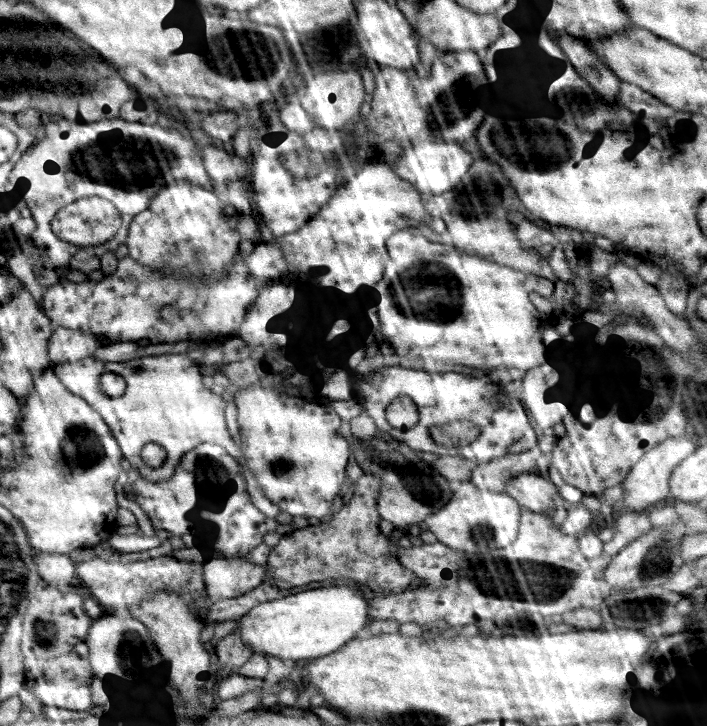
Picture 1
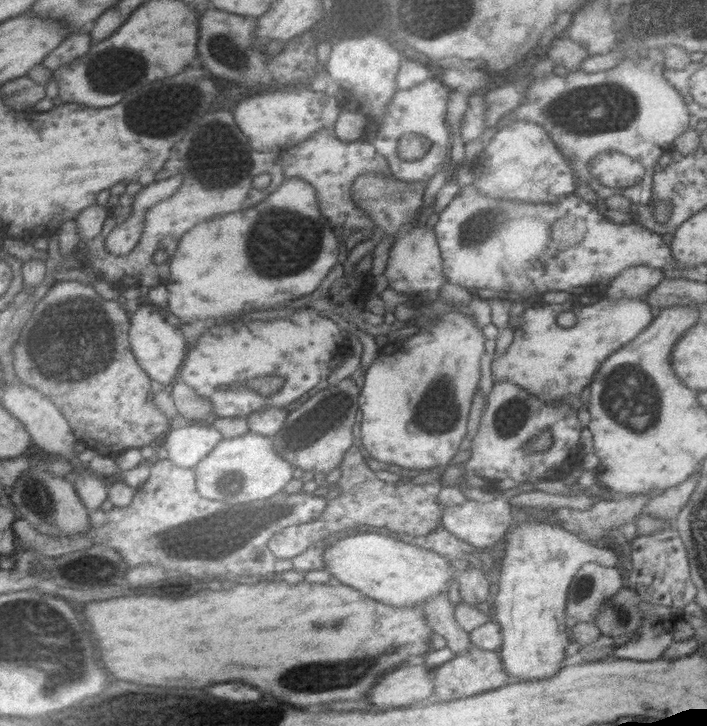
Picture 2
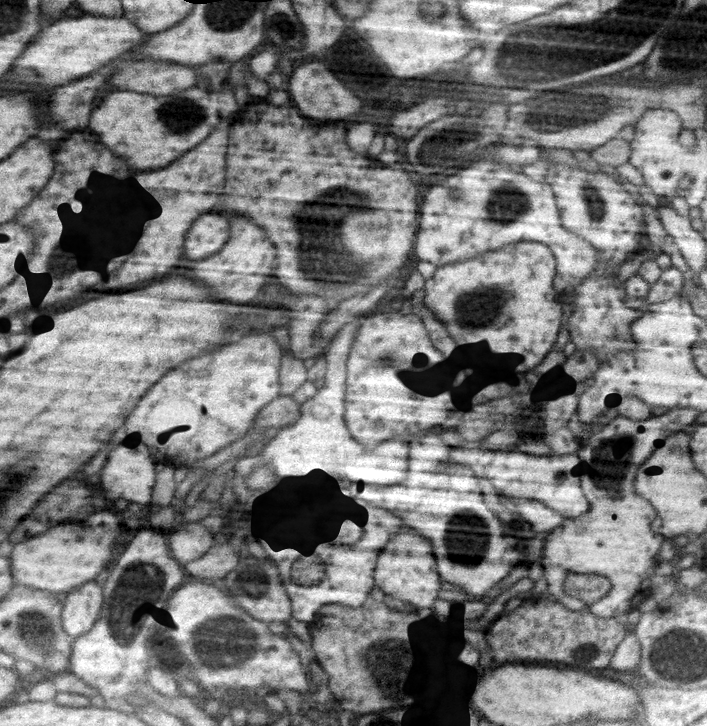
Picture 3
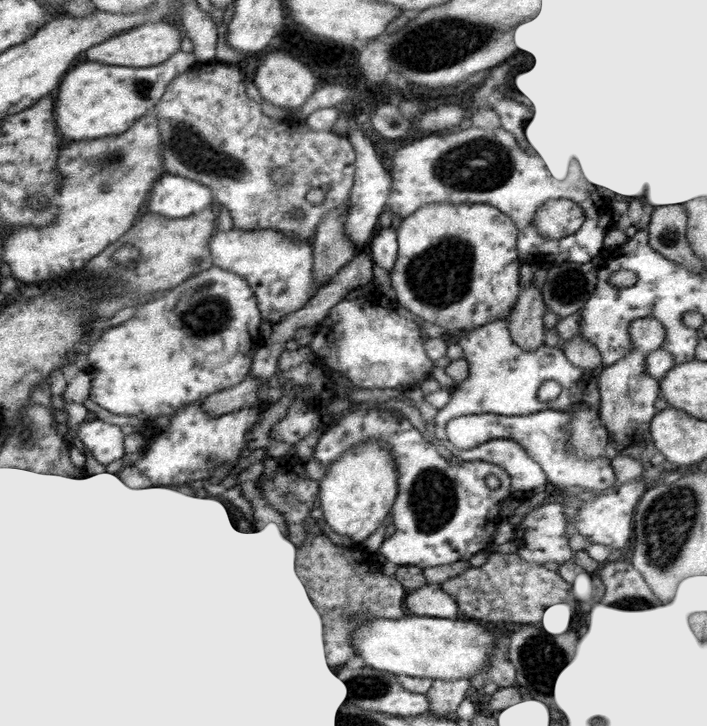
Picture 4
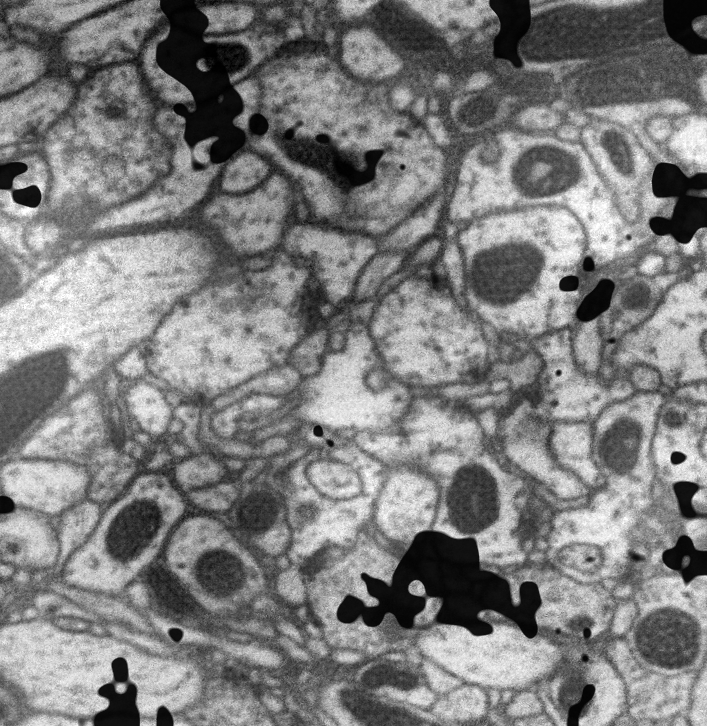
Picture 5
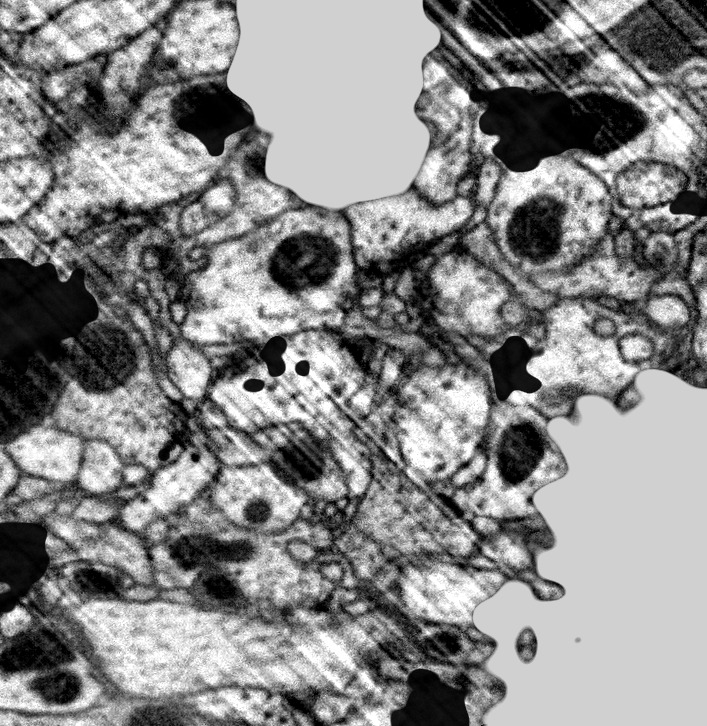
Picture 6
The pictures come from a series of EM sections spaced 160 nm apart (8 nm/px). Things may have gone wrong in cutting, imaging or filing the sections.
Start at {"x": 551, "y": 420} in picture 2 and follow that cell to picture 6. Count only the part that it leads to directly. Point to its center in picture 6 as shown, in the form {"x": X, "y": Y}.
{"x": 526, "y": 461}

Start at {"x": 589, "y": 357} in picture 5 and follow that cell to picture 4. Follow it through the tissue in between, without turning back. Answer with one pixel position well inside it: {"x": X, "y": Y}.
{"x": 525, "y": 325}

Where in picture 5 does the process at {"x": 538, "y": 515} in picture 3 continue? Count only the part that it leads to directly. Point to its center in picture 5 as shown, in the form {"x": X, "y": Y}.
{"x": 561, "y": 393}

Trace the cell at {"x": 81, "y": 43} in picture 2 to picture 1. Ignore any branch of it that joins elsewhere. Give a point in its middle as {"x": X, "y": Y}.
{"x": 640, "y": 103}

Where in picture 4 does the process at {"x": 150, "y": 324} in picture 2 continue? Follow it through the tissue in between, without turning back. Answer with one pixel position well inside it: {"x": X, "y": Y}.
{"x": 104, "y": 442}

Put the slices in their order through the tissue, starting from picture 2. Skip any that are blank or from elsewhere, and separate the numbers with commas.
2, 1, 6, 4, 5, 3

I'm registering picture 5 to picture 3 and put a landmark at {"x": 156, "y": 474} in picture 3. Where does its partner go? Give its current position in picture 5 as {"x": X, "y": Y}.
{"x": 165, "y": 408}

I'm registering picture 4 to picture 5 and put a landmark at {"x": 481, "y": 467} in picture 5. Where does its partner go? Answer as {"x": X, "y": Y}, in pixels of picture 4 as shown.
{"x": 432, "y": 470}

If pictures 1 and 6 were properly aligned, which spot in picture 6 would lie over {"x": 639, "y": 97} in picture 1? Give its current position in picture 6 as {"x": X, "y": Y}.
{"x": 91, "y": 68}

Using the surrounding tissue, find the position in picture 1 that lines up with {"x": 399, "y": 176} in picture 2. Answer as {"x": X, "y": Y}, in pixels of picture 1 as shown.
{"x": 302, "y": 222}

